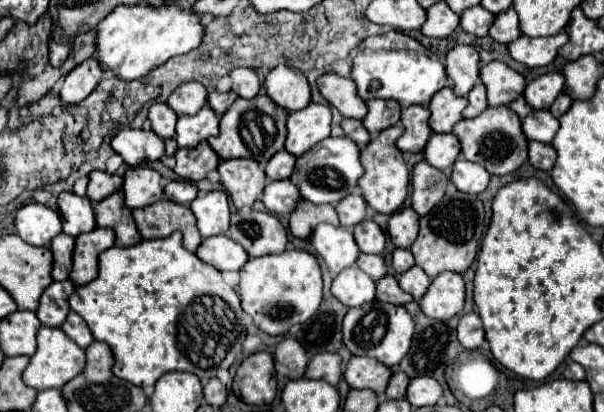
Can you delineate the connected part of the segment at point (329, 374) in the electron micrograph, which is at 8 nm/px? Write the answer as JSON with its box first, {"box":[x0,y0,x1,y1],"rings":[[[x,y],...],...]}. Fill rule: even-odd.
{"box":[306,352,342,384],"rings":[[[326,352],[326,354],[318,354],[310,360],[308,364],[308,370],[306,370],[306,378],[322,378],[330,384],[338,384],[338,380],[342,378],[342,358],[340,354],[332,354],[332,352]],[[340,368],[340,372],[338,372]],[[340,374],[340,378],[338,378]]]}

